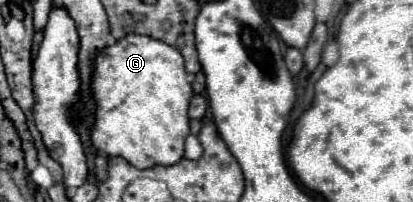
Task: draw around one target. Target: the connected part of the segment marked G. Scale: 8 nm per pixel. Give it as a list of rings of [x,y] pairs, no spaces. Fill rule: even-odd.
[[[126,34],[124,38],[116,40],[114,44],[110,44],[110,46],[106,46],[106,48],[102,48],[102,50],[96,52],[96,56],[94,56],[94,72],[92,72],[92,80],[90,80],[90,90],[92,90],[92,98],[96,102],[96,110],[94,110],[94,130],[90,134],[90,142],[92,142],[92,146],[98,152],[102,152],[106,156],[122,156],[122,158],[126,158],[136,168],[150,168],[150,166],[156,166],[156,164],[168,166],[168,164],[176,164],[178,160],[182,160],[182,156],[184,156],[184,138],[190,132],[190,128],[188,128],[188,122],[190,122],[190,118],[188,118],[188,104],[190,104],[190,98],[192,98],[192,86],[186,80],[184,58],[182,58],[182,54],[174,46],[168,46],[166,42],[154,40],[150,36]]]

